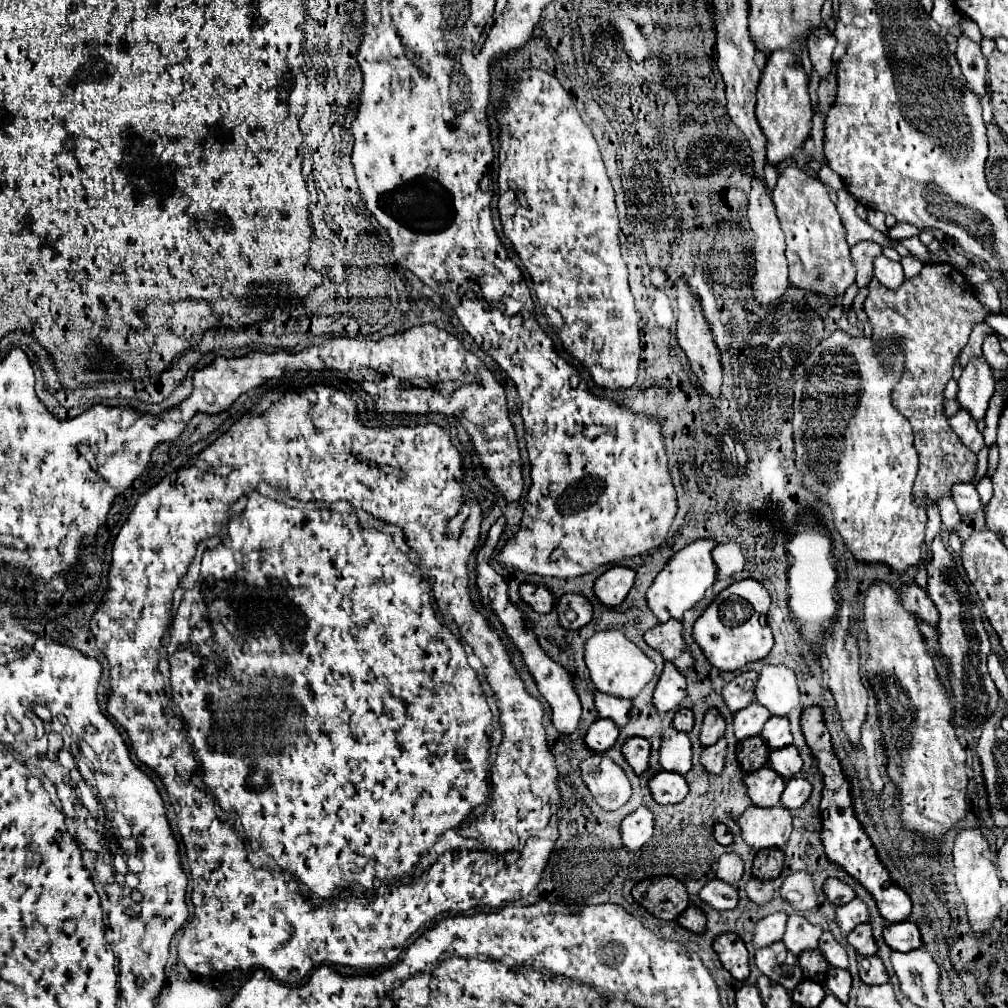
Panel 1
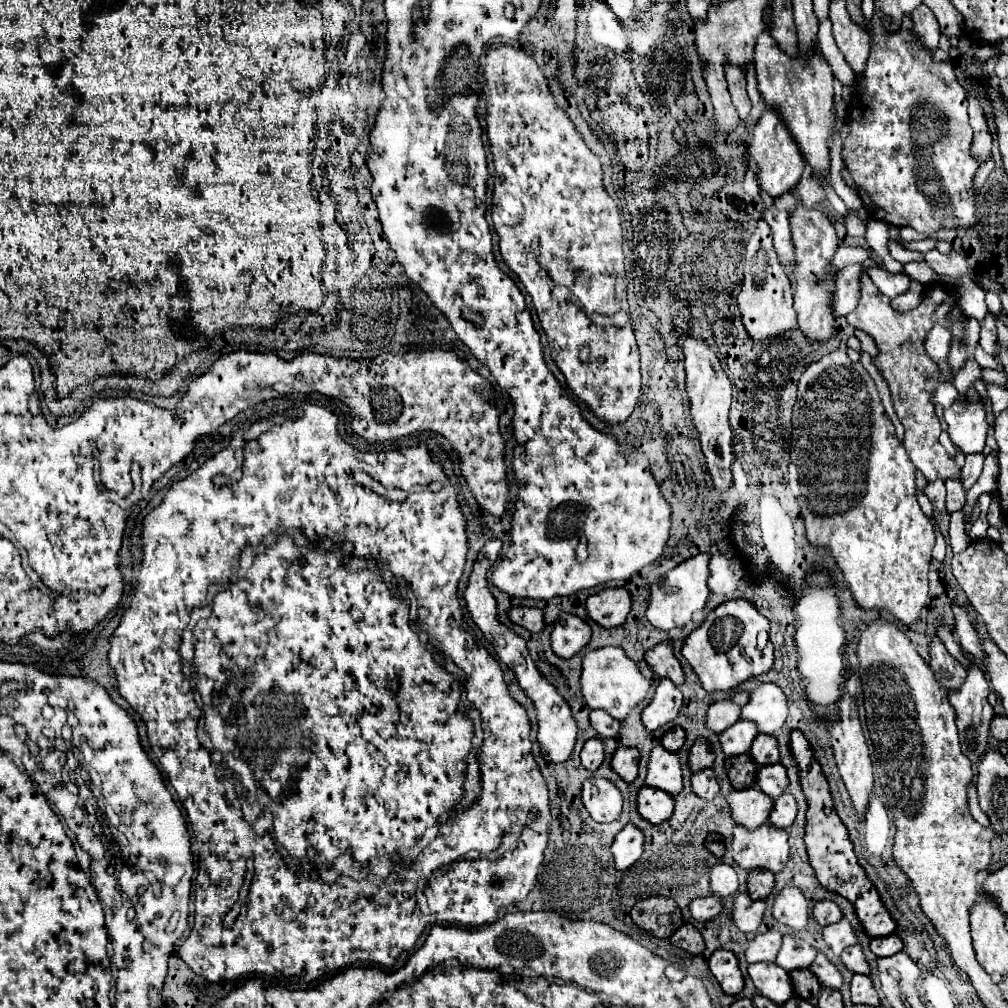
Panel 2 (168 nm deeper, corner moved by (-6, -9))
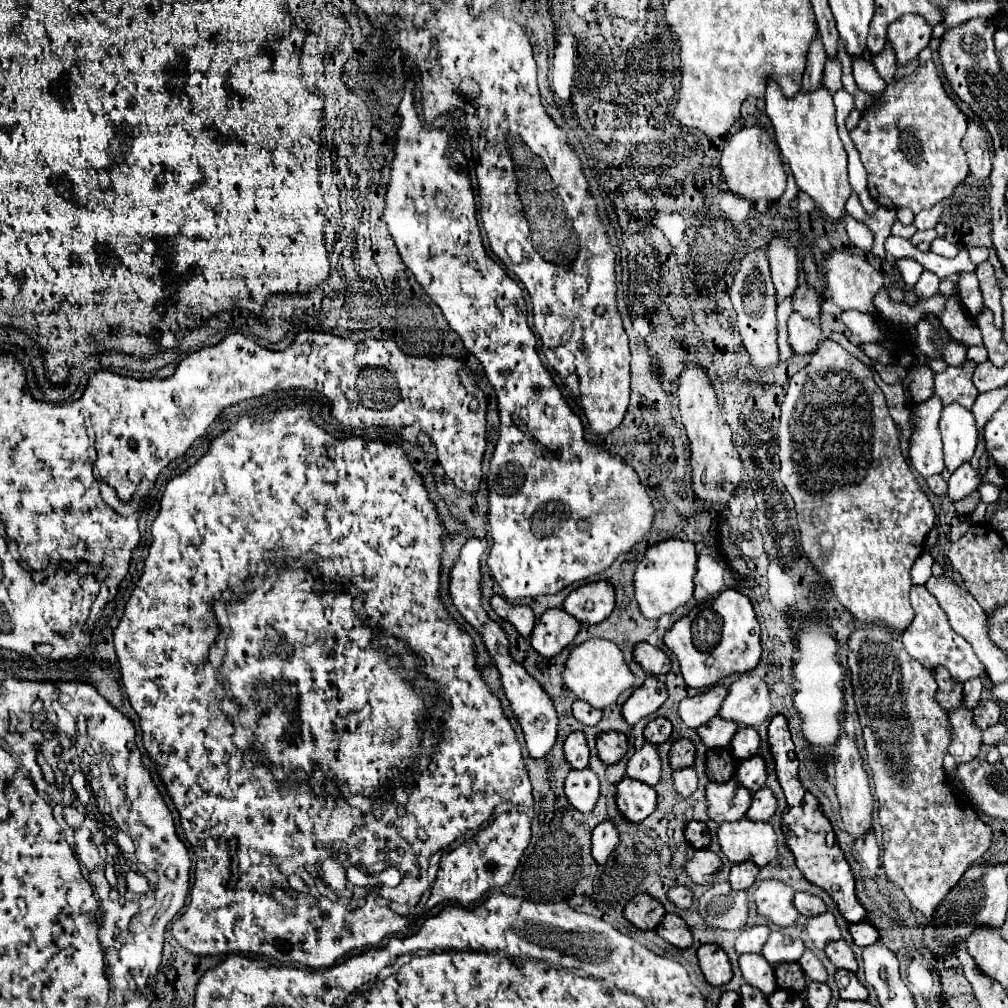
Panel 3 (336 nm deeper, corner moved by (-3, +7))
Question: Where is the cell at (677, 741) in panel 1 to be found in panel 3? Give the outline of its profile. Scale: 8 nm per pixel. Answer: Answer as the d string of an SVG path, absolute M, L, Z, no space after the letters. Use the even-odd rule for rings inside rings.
M645 742L645 746L629 758L625 776L639 780L647 786L655 786L661 780L661 760L659 760L657 746Z

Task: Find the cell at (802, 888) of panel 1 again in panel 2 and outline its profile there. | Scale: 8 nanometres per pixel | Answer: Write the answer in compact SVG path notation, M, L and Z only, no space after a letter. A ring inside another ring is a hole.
M784 888L774 900L772 914L778 922L790 926L792 930L804 928L810 920L810 908L804 892L800 892L800 888Z

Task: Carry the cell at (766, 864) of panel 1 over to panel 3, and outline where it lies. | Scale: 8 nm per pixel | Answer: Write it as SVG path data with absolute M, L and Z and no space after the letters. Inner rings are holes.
M741 862L741 864L733 864L731 874L729 874L729 884L735 890L747 890L751 888L751 884L755 882L759 874L759 868L753 862Z

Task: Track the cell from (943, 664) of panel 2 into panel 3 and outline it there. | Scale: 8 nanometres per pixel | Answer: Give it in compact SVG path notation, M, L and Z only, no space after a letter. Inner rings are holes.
M937 668L935 672L935 680L937 680L937 702L941 704L941 708L945 708L947 712L951 712L953 708L961 706L961 698L963 698L963 686L953 682L949 672L945 668Z

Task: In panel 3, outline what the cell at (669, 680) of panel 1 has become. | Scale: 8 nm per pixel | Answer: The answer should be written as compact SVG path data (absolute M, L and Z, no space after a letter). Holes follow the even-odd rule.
M647 676L645 682L633 692L633 696L623 704L621 716L629 726L635 726L641 718L657 712L657 708L667 700L667 688L659 678Z

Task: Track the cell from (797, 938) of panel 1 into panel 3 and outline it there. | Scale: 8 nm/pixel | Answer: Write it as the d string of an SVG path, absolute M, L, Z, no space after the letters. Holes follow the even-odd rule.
M771 932L769 940L765 942L761 954L765 956L765 960L769 960L769 964L781 964L781 962L797 962L801 958L801 954L805 952L805 946L801 940L791 940L781 932Z

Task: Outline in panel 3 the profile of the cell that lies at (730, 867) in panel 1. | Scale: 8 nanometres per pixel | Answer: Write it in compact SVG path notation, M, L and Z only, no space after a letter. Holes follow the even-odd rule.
M697 850L695 856L685 864L685 874L695 884L709 884L713 874L721 868L721 858L709 850Z

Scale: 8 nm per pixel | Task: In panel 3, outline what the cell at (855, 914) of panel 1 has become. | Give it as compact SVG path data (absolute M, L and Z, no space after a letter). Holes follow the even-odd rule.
M831 912L813 916L813 918L807 922L807 934L809 934L809 938L813 940L813 944L815 944L817 950L823 950L829 942L841 938L841 930L839 930L839 926L835 924L835 918L833 918Z

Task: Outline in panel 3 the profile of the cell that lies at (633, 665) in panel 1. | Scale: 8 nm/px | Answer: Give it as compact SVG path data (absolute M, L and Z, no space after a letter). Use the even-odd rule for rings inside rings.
M593 638L587 640L579 646L575 646L565 662L565 670L563 670L563 682L567 686L567 690L571 690L577 700L583 700L587 704L591 704L597 710L603 710L605 706L613 704L621 692L625 692L627 688L633 686L633 674L627 668L621 650L603 638Z

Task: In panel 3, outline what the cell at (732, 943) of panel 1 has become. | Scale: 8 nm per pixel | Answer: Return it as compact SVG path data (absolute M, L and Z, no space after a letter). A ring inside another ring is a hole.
M703 944L697 950L697 958L699 958L699 966L701 966L703 976L711 986L723 986L731 980L731 976L733 976L731 964L719 946Z

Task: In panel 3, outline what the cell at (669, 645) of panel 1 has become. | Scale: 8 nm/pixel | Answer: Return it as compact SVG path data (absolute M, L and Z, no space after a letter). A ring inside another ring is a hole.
M641 642L635 646L633 650L633 660L651 676L663 676L671 670L671 662L667 658L665 652L661 652L659 648L647 644L647 642Z

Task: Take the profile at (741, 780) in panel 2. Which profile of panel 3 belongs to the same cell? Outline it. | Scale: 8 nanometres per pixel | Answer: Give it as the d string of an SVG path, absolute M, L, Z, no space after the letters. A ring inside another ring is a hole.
M709 750L707 752L707 776L711 782L725 782L733 778L737 768L737 760L729 754L729 750Z

